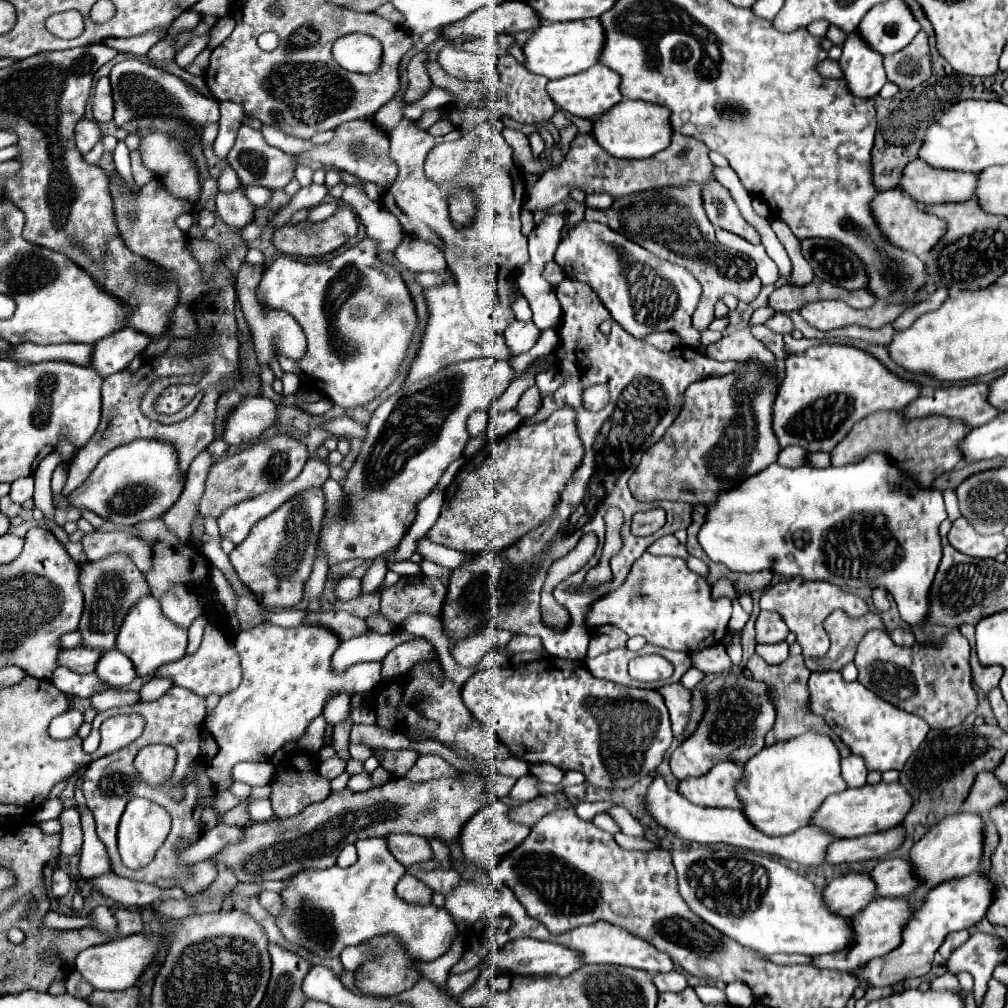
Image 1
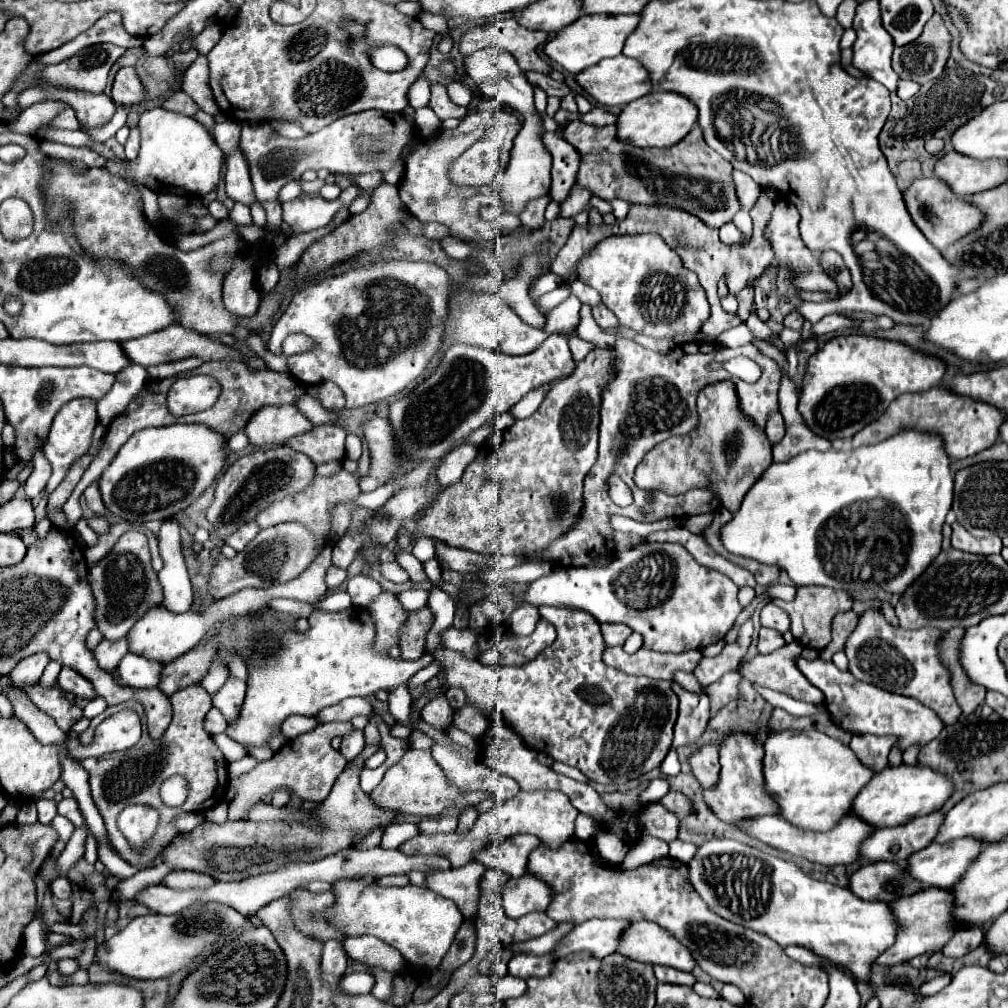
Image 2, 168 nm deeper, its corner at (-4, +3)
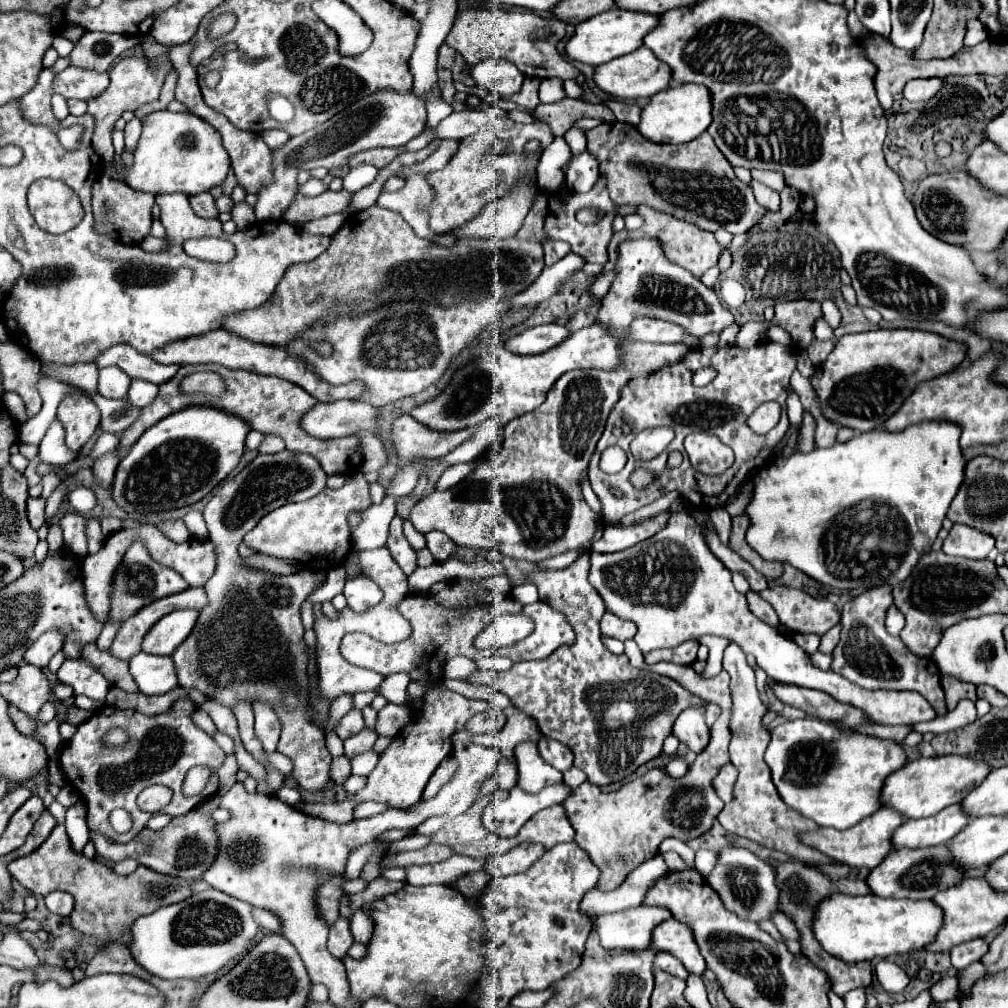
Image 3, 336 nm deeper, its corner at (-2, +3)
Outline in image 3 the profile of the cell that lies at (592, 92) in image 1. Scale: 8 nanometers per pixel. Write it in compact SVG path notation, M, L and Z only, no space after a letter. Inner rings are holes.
M643 45L629 55L623 55L619 59L613 59L609 63L603 63L603 65L595 67L593 79L595 79L599 89L603 89L605 93L611 93L613 97L643 99L643 97L653 97L655 93L667 89L671 85L671 75L673 75L673 71L669 71L669 65L659 61L653 55L653 51Z

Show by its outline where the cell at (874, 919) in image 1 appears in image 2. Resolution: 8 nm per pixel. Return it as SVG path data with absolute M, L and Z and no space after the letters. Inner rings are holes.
M927 887L927 889L921 889L919 893L899 897L899 901L891 901L889 905L891 905L891 913L895 913L895 921L899 921L899 933L897 933L895 945L891 945L887 953L881 953L879 961L875 963L897 965L927 951L941 951L941 947L953 937L953 933L961 929L961 925L957 925L955 919L951 917L951 903L953 903L951 891L937 889L937 887Z

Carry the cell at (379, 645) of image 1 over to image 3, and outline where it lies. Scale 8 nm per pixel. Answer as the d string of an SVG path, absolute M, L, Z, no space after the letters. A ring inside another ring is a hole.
M485 657L485 659L479 659L477 665L481 669L487 669L487 671L505 671L505 669L511 669L513 667L513 661L507 659L507 657Z

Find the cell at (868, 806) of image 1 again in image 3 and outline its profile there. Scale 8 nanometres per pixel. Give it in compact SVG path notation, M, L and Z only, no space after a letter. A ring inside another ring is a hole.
M941 755L931 759L915 759L885 779L881 791L883 803L887 807L897 809L909 819L931 817L953 803L961 803L967 797L967 793L981 785L989 771L991 771L989 763L977 761L969 755Z

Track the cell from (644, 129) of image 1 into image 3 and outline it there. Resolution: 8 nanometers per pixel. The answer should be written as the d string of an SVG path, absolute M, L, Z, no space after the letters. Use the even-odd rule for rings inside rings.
M673 85L649 99L649 103L643 107L641 123L637 129L655 143L687 143L699 137L711 125L711 109L711 93L705 89L705 85Z

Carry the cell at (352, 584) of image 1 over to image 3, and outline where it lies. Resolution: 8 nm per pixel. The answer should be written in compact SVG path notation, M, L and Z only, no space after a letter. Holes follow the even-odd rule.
M357 575L353 579L347 579L345 589L343 589L343 595L347 599L347 605L355 613L363 613L365 609L369 609L369 607L373 607L373 605L377 605L381 601L383 591L369 577Z

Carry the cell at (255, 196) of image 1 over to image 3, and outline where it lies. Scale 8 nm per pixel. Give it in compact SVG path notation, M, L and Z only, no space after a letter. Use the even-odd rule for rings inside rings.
M309 179L305 185L299 187L299 193L305 193L305 195L319 195L323 191L327 191L329 187L321 181L321 179Z

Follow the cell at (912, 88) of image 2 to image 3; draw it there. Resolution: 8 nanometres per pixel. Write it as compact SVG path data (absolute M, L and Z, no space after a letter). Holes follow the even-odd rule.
M929 77L929 79L911 79L905 83L905 89L903 89L903 95L905 99L909 101L915 101L915 103L923 103L923 101L929 101L931 97L935 97L943 85L945 85L945 77Z

